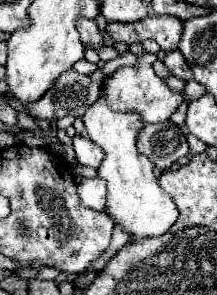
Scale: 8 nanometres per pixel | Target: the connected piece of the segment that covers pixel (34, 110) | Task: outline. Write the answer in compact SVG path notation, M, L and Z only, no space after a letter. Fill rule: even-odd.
M130 51L125 52L121 56L117 57L114 60L105 63L105 66L102 69L98 69L93 74L85 76L85 74L79 74L75 70L67 70L63 72L59 78L57 78L57 84L53 84L53 88L49 88L49 92L45 92L45 96L41 100L37 100L37 104L29 104L25 106L33 118L43 118L43 120L59 120L63 116L83 116L85 110L99 98L99 92L97 92L97 86L101 90L101 82L103 82L104 75L109 75L115 70L123 66L132 66L136 64L138 57L132 54Z

